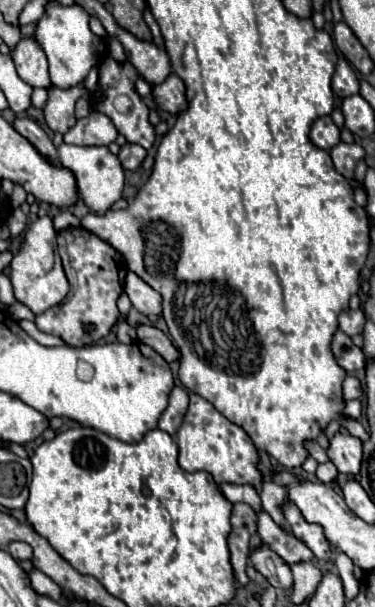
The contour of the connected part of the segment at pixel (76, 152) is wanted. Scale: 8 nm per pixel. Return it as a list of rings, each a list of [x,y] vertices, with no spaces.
[[[60,144],[58,146],[60,162],[68,168],[76,178],[78,194],[84,194],[84,202],[92,214],[106,214],[116,200],[122,198],[124,190],[124,170],[120,166],[118,156],[110,154],[106,146],[74,146],[74,144]]]

